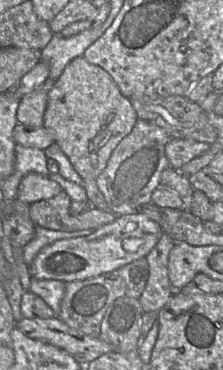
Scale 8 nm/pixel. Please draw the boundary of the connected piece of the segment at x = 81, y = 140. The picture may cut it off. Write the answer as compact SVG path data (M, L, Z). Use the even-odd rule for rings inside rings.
M84 56L70 61L49 91L43 126L50 131L83 179L88 200L97 209L109 211L96 180L137 119L130 100L120 92L110 74L100 66L89 63Z

